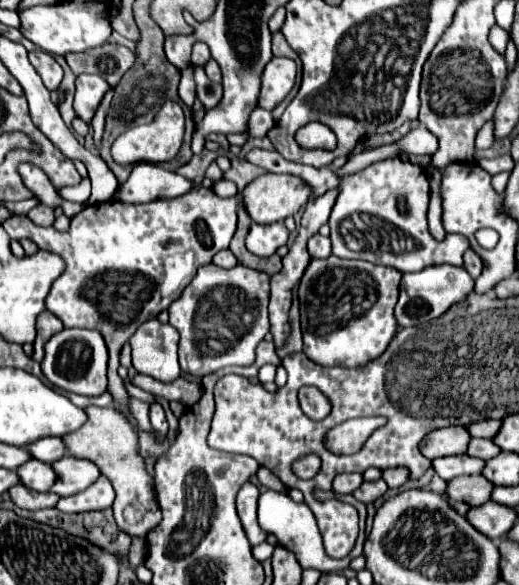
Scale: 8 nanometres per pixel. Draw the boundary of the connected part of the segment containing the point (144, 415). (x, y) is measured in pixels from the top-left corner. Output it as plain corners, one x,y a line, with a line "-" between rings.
131,398
131,400
129,400
129,410
131,410
131,414
133,414
133,418
137,420
137,424
139,424
141,430
153,432
151,424
149,424
149,404

